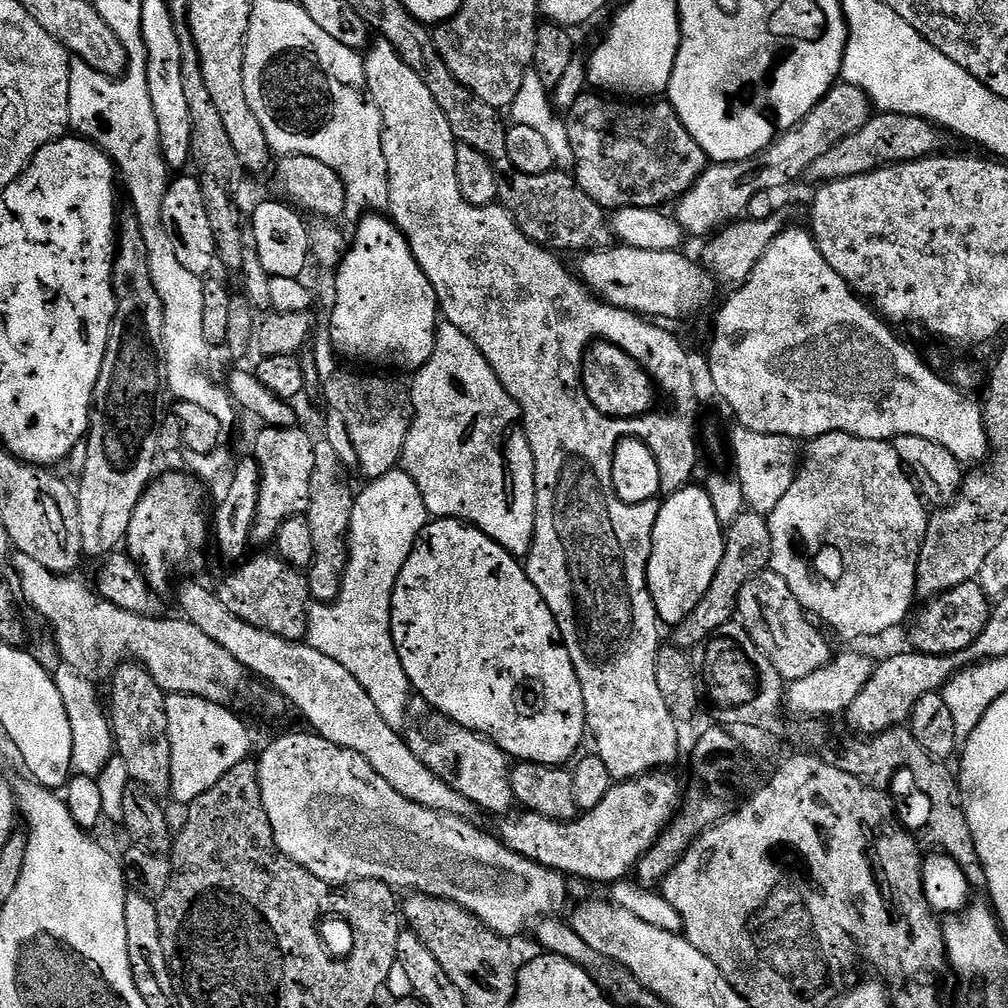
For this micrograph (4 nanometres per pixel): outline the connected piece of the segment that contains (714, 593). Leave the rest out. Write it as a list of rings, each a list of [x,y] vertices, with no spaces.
[[[751,510],[741,512],[740,517],[727,525],[724,537],[724,557],[710,590],[698,602],[698,606],[681,622],[675,625],[675,647],[685,650],[699,649],[707,645],[708,641],[726,625],[733,623],[740,607],[740,595],[742,586],[750,582],[771,565],[772,551],[770,550],[770,526],[767,519],[761,513]]]

